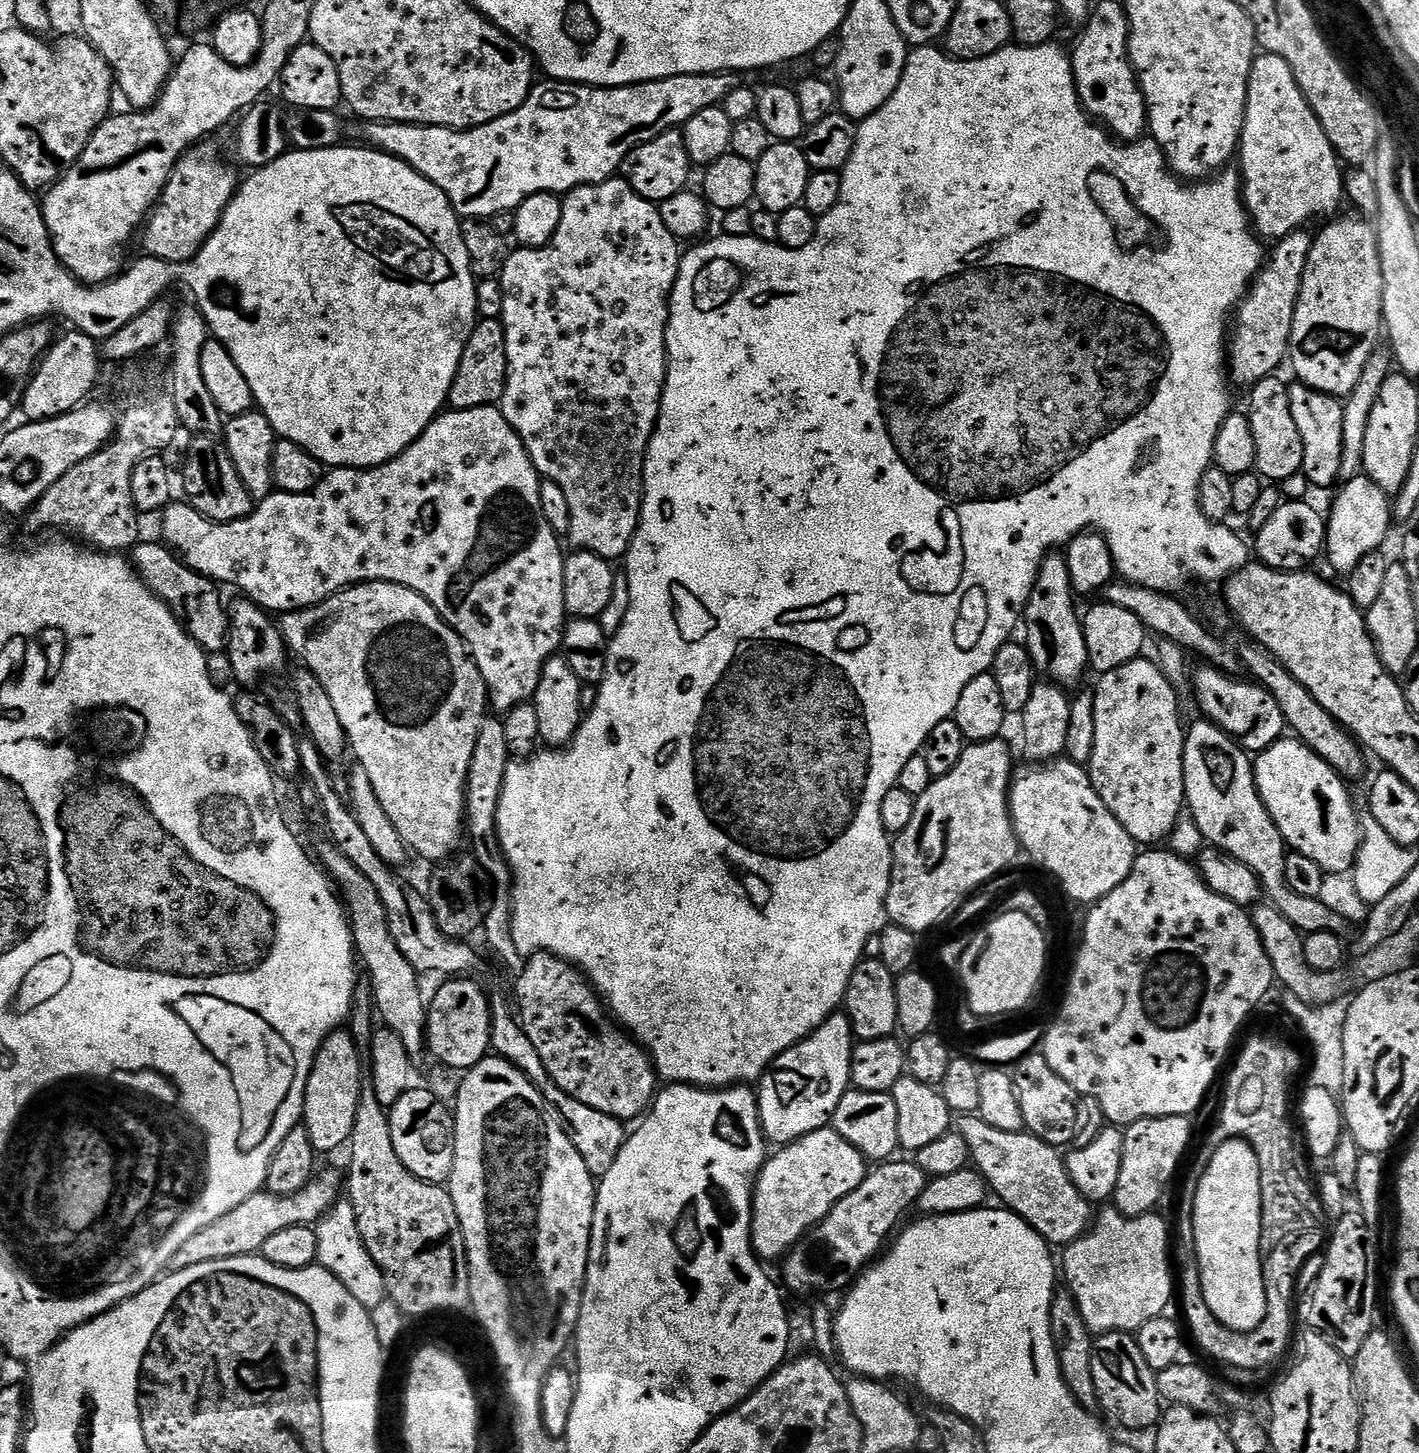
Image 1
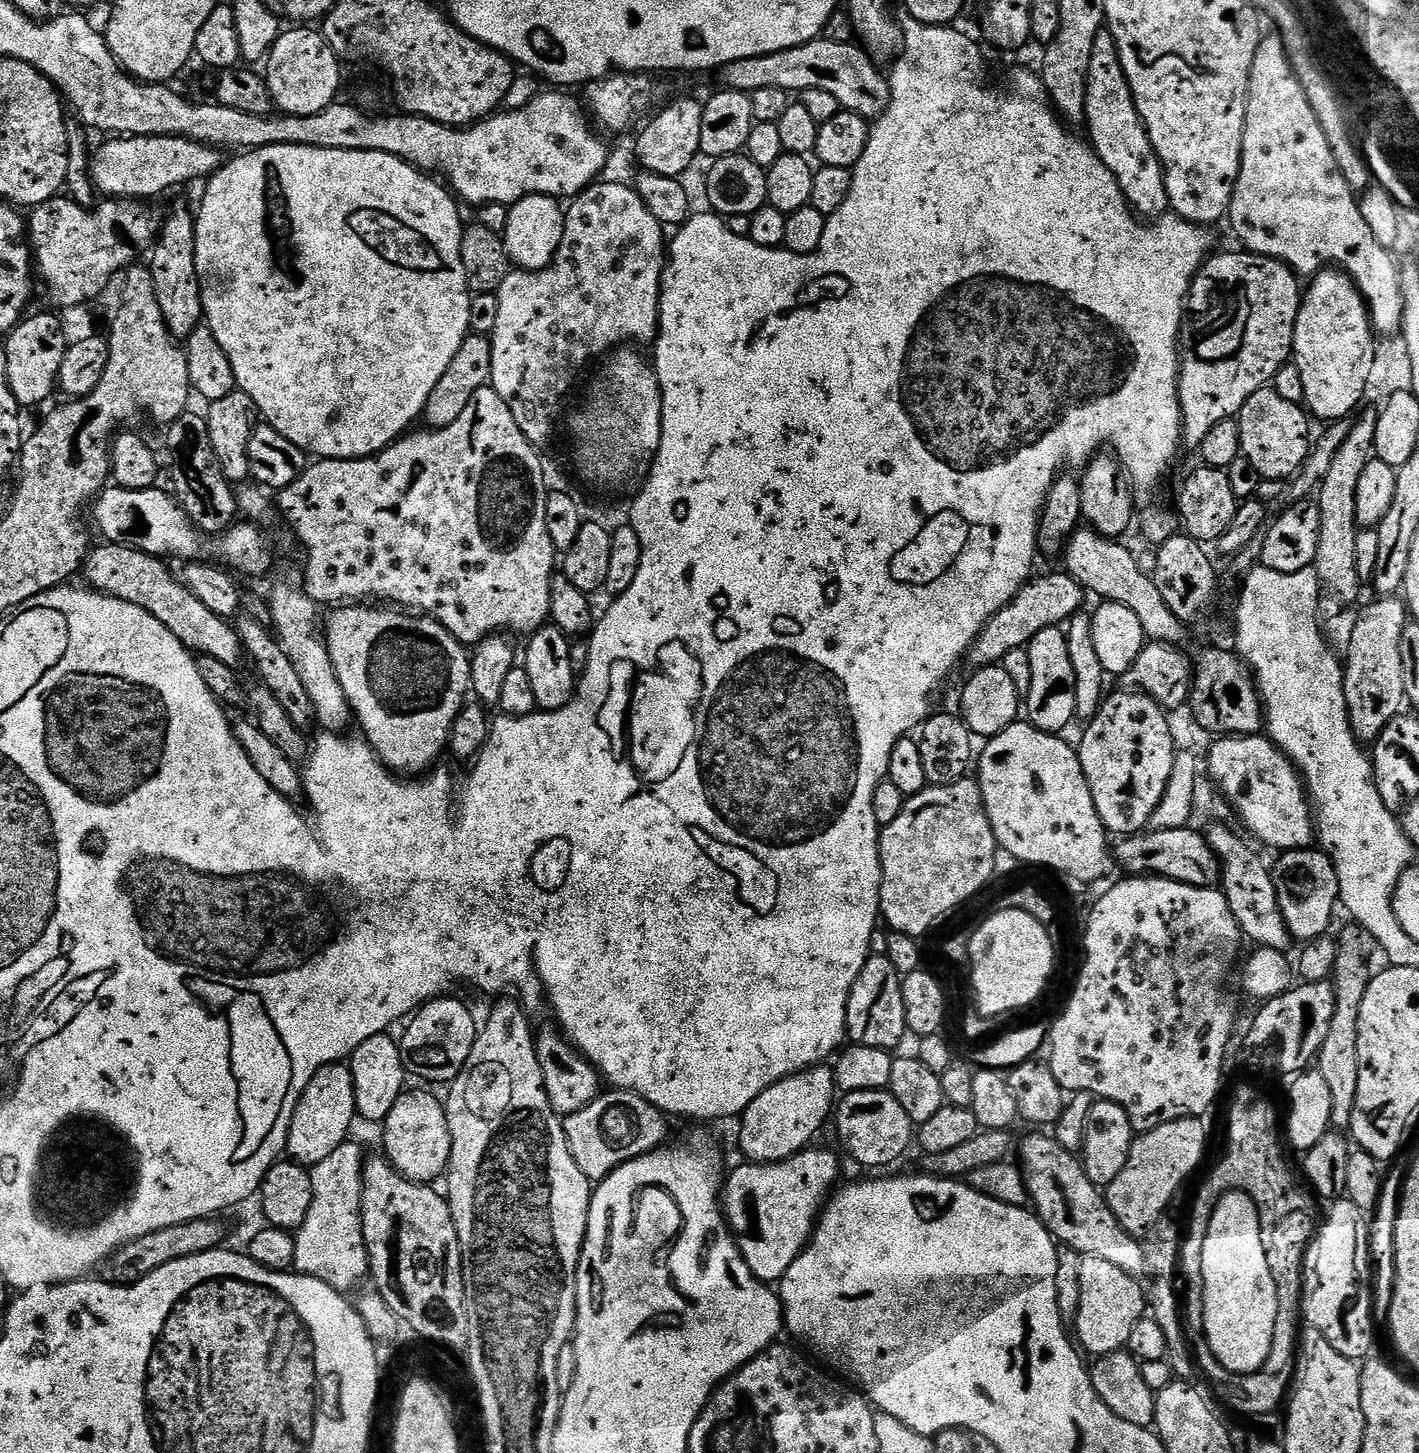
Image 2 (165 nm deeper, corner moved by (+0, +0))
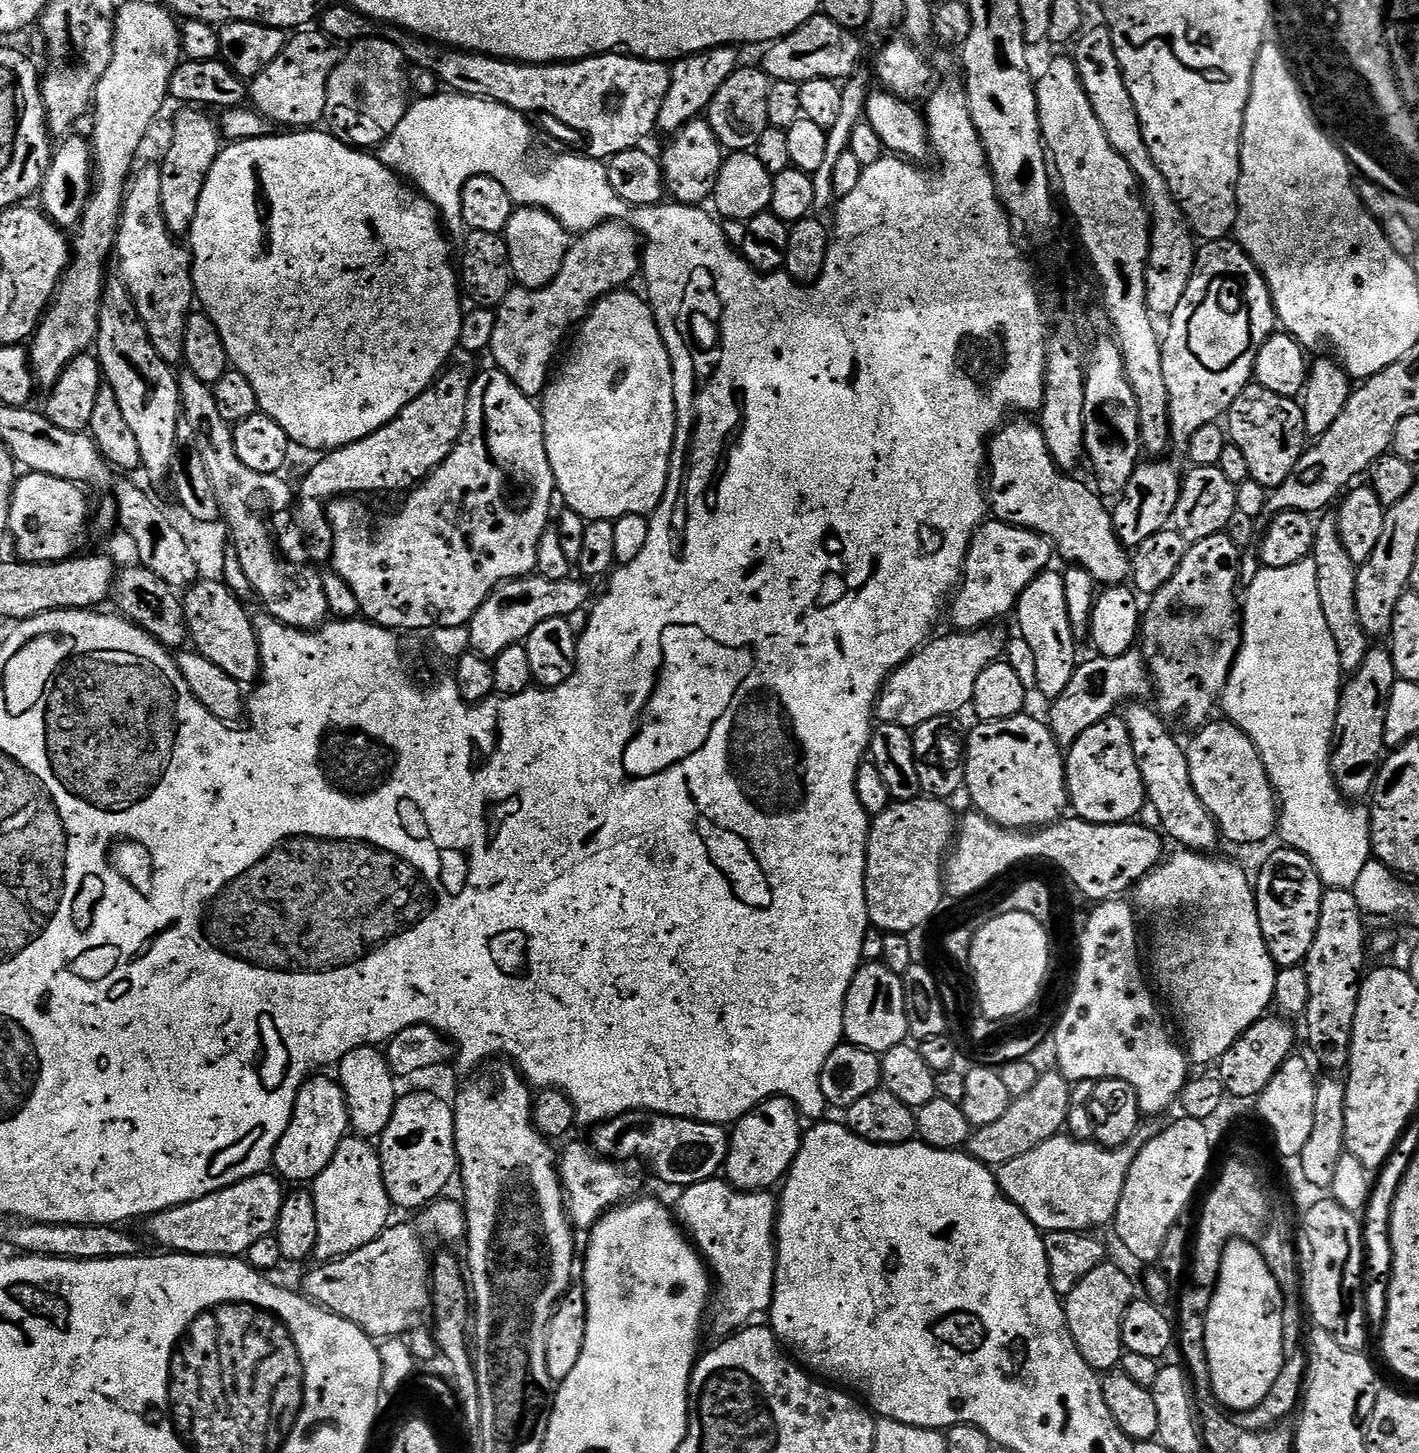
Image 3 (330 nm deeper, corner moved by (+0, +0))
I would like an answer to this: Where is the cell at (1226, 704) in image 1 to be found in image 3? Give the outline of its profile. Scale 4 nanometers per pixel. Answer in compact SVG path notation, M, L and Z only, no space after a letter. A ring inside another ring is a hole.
M1018 420L1001 427L989 441L986 458L986 498L997 519L1048 537L1059 555L1081 564L1097 585L1120 586L1129 579L1130 556L1116 535L1111 511L1098 492L1060 470L1037 423Z

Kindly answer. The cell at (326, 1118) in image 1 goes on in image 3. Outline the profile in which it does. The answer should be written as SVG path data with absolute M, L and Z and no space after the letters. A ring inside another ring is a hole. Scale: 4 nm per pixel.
M316 1074L304 1081L286 1134L282 1134L276 1152L272 1155L272 1164L274 1168L277 1168L275 1171L285 1181L314 1181L326 1170L326 1166L330 1165L339 1143L349 1135L348 1103L344 1092L333 1077L331 1080L330 1077L324 1075L328 1074Z

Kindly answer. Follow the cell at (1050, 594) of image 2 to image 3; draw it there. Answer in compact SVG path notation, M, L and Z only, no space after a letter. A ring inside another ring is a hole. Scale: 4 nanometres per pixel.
M992 630L953 632L925 643L889 675L877 699L877 719L881 723L898 724L914 730L922 722L940 716L956 716L962 708L967 709L972 703L978 675L1001 657L1004 648L1003 638L994 636Z

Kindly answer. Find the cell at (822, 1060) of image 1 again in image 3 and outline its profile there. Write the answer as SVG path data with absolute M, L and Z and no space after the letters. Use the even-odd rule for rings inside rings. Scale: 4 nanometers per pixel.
M773 1096L770 1100L763 1100L757 1108L751 1108L741 1120L736 1121L730 1132L728 1142L728 1159L724 1161L723 1175L733 1188L741 1192L762 1192L772 1190L787 1177L792 1168L794 1158L800 1149L802 1139L802 1117L795 1104L782 1096Z

